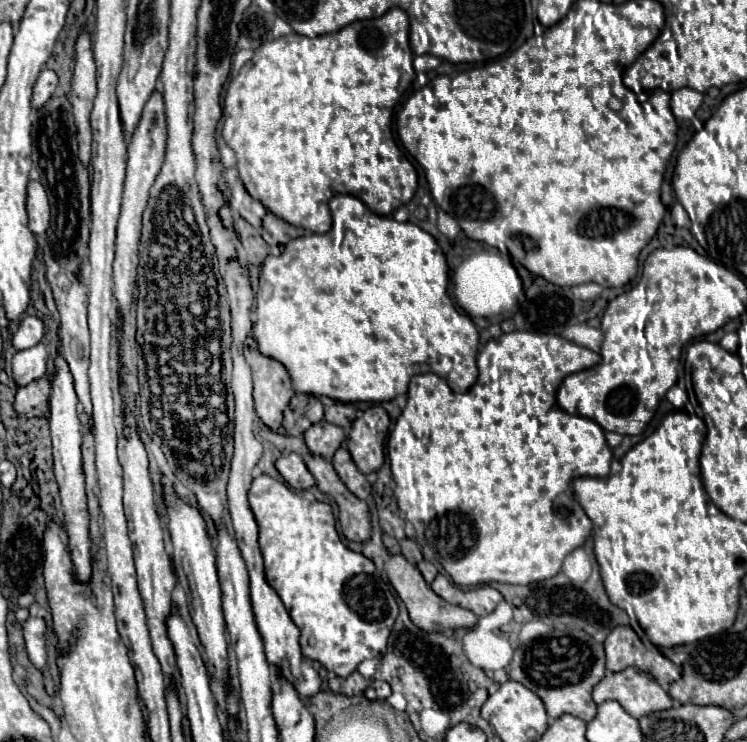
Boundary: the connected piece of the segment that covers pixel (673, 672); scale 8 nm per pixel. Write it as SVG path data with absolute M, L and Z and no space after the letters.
M617 626L605 640L607 668L621 672L629 666L653 676L663 688L681 678L681 669L654 647L649 649L631 626Z

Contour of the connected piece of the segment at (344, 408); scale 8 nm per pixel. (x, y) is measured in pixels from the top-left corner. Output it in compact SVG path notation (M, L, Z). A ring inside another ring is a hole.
M335 402L333 406L325 408L325 420L331 424L341 426L345 432L351 430L351 424L355 420L355 406L353 404L343 404L343 402Z

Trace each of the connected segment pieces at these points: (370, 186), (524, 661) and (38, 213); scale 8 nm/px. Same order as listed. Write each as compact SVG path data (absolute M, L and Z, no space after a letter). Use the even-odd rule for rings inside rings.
M393 8L391 12L387 12L382 17L373 20L357 20L337 32L331 34L323 34L317 38L307 38L301 34L289 34L289 36L281 36L275 38L271 42L265 42L263 46L259 46L253 54L253 58L239 70L239 74L229 82L229 88L225 92L225 102L223 102L223 127L222 132L225 144L235 152L237 156L237 170L239 176L247 188L247 192L259 200L269 212L273 212L275 216L287 220L289 224L295 224L299 228L317 232L317 234L325 234L331 230L331 212L329 209L329 200L331 196L337 194L351 194L359 200L363 200L363 204L367 204L367 208L379 216L391 216L399 206L407 204L415 190L417 190L417 172L413 168L413 164L405 158L405 154L399 150L399 146L395 144L393 130L391 130L391 116L393 116L393 108L404 93L411 89L407 88L398 92L399 82L402 76L416 77L413 67L414 56L409 42L409 20L407 14L399 9Z
M553 630L543 638L523 644L515 650L513 662L509 666L509 678L521 682L531 692L535 692L551 718L561 718L563 714L573 714L585 722L593 720L597 714L597 704L591 698L591 690L605 676L605 652L603 644L595 642L583 630L561 632Z
M31 180L27 186L27 212L31 232L43 234L49 228L49 202L41 182Z

